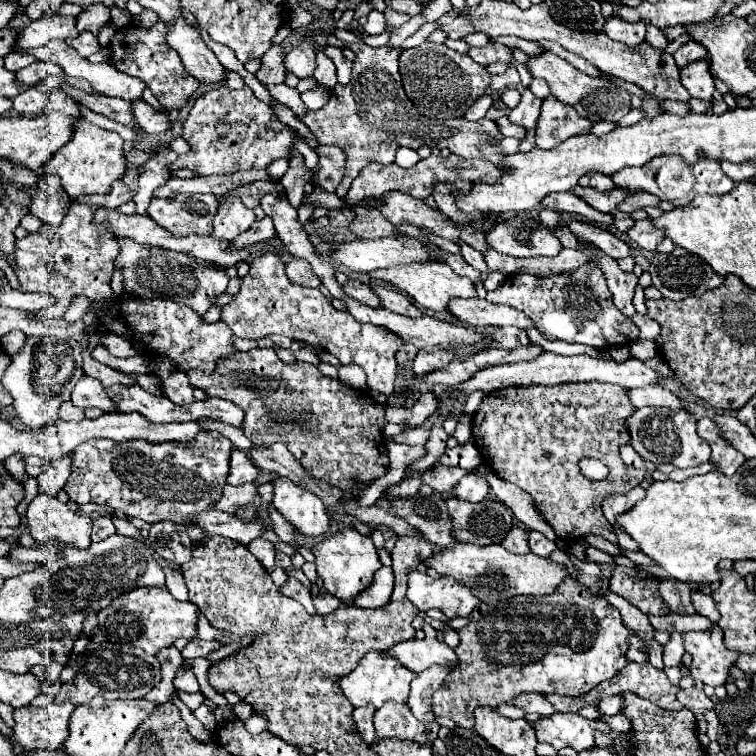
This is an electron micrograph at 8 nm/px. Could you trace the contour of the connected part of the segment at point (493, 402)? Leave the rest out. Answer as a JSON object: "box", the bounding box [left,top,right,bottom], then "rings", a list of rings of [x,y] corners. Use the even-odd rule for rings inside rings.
{"box":[473,384,645,544],"rings":[[[613,384],[505,388],[487,394],[481,402],[473,416],[473,438],[485,462],[501,480],[513,482],[533,496],[539,512],[559,538],[573,542],[599,534],[617,544],[615,530],[601,512],[601,502],[611,494],[627,494],[645,476],[645,470],[627,468],[619,458],[619,446],[629,444],[623,420],[631,412],[635,408],[627,400],[627,390]],[[583,458],[601,460],[609,468],[609,476],[599,482],[585,478],[579,470]]]}

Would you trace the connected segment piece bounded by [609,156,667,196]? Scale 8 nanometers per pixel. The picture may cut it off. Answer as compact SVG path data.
M659 156L655 160L649 160L647 164L643 164L639 168L623 168L623 170L611 174L609 178L613 180L615 188L629 190L629 192L643 190L643 192L661 196L661 190L657 186L657 172L661 168L661 158L667 158L667 156Z

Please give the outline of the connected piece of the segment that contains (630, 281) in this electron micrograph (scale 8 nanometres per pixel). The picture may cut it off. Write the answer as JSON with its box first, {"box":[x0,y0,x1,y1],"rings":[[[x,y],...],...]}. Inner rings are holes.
{"box":[591,250,639,316],"rings":[[[595,250],[591,254],[591,262],[597,264],[603,274],[605,274],[605,280],[607,280],[607,286],[613,294],[613,302],[615,306],[625,314],[625,316],[633,316],[635,314],[635,308],[631,304],[631,298],[635,294],[635,286],[639,282],[639,278],[635,274],[625,274],[619,264],[609,258],[607,254],[603,254],[601,250]]]}

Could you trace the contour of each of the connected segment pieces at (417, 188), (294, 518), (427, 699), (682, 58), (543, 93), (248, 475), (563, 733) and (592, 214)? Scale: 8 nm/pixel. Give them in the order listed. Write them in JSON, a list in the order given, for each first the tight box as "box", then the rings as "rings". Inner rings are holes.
[{"box":[345,154,499,208],"rings":[[[431,154],[428,158],[420,159],[420,161],[409,169],[399,168],[395,164],[385,166],[385,164],[369,164],[367,168],[363,168],[363,172],[359,172],[359,176],[353,180],[345,200],[347,204],[351,204],[351,208],[367,198],[377,198],[383,196],[387,190],[399,190],[399,192],[407,192],[413,198],[425,200],[433,192],[433,186],[437,182],[455,182],[455,180],[469,180],[469,182],[485,182],[485,184],[497,184],[499,182],[499,168],[487,160],[465,160],[459,158],[455,154],[451,154],[446,158],[441,155]]]},{"box":[273,476,331,536],"rings":[[[283,476],[273,480],[275,508],[303,534],[303,536],[323,536],[331,530],[331,520],[327,516],[327,506],[311,492],[283,480]]]},{"box":[407,664,451,720],"rings":[[[435,664],[415,676],[415,680],[411,682],[411,694],[407,700],[407,706],[411,708],[413,716],[419,716],[423,720],[435,720],[431,696],[443,684],[443,680],[447,678],[449,672],[451,672],[449,666]]]},{"box":[673,40,707,68],"rings":[[[689,40],[683,46],[679,46],[679,50],[673,54],[673,58],[675,58],[675,62],[677,62],[679,68],[685,68],[685,64],[701,60],[701,58],[705,58],[705,54],[707,52],[703,52],[703,48],[699,48],[699,44],[693,44]]]},{"box":[529,78,551,98],"rings":[[[535,78],[535,80],[531,82],[529,90],[531,90],[535,96],[539,96],[539,98],[547,98],[547,96],[551,94],[551,92],[549,92],[549,86],[547,86],[547,82],[545,82],[543,78]]]},{"box":[227,450,257,486],"rings":[[[233,450],[229,474],[227,474],[227,484],[241,486],[241,484],[253,482],[255,476],[257,476],[257,466],[247,458],[247,454],[241,452],[241,450]]]},{"box":[531,712,609,750],"rings":[[[557,712],[547,718],[539,718],[537,722],[531,724],[537,736],[537,742],[551,744],[555,750],[561,750],[565,746],[571,746],[575,750],[587,750],[595,744],[593,732],[603,730],[607,732],[609,728],[605,724],[599,724],[597,720],[587,720],[579,714],[563,714]]]},{"box":[543,190,615,226],"rings":[[[573,190],[547,194],[543,198],[543,208],[551,208],[551,210],[557,210],[557,212],[563,212],[563,214],[577,214],[577,216],[583,216],[583,220],[587,220],[589,224],[599,224],[599,226],[609,226],[615,220],[611,214],[603,214],[603,212],[591,208]]]}]

